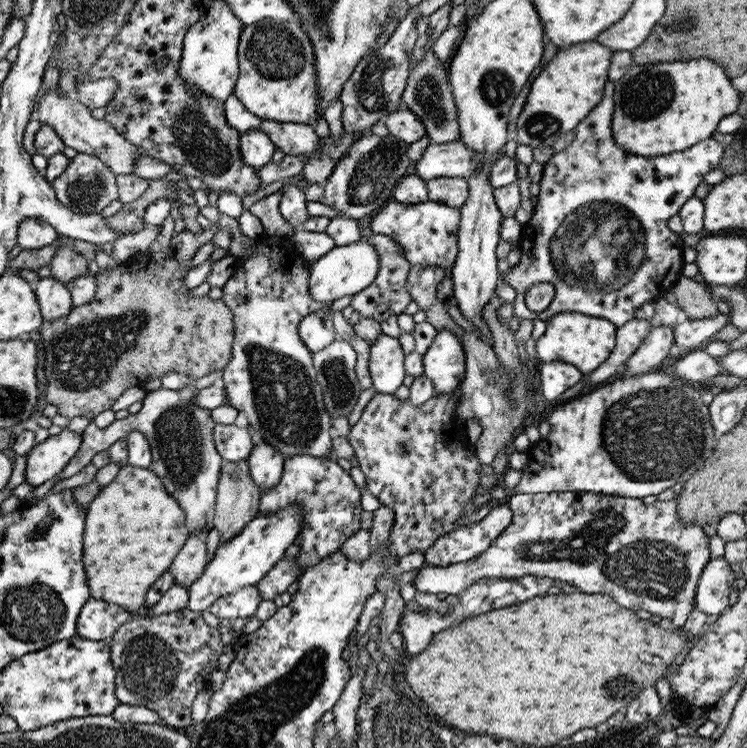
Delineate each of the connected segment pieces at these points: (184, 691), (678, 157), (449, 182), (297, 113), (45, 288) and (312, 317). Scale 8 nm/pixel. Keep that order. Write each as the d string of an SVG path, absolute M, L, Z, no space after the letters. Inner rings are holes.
M188 607L182 610L161 614L160 616L140 616L125 622L114 633L110 642L112 647L112 659L116 676L117 698L121 704L145 706L159 714L160 722L164 725L177 728L190 726L190 708L196 698L196 694L204 688L211 688L210 674L218 669L218 658L224 650L224 643L220 637L221 631L206 623L201 613L190 610Z
M608 81L604 87L600 102L598 102L598 104L586 115L586 118L582 119L582 122L579 122L576 125L573 141L564 150L554 153L550 159L543 164L542 176L539 180L540 192L537 196L537 204L534 206L534 212L532 212L530 221L521 227L521 238L518 240L520 260L516 266L509 269L509 273L505 276L507 284L516 291L513 314L516 315L520 321L536 320L536 318L547 321L555 314L562 314L563 312L580 312L582 314L587 314L588 316L605 318L619 327L626 324L629 320L634 319L634 314L636 314L636 310L638 310L640 306L646 304L646 302L652 302L652 300L658 299L659 297L664 297L666 293L670 292L673 286L677 283L677 280L683 274L682 267L684 266L685 261L682 257L682 251L685 248L685 245L680 242L681 235L670 230L668 221L672 216L678 215L678 212L680 212L680 208L682 208L682 204L686 202L686 199L695 196L696 189L702 184L702 181L704 181L704 176L711 170L714 170L714 168L719 167L719 162L725 148L722 146L722 143L716 141L711 136L682 152L673 152L672 154L666 154L664 156L646 157L626 152L622 147L617 146L613 141L614 138L612 138L611 120L614 108L614 89L615 84ZM538 282L550 282L555 288L554 298L549 306L540 313L528 309L526 303L524 303L526 292L530 290L532 284L538 284Z
M465 178L426 179L428 198L432 202L439 202L449 207L460 208L469 197L469 184Z
M264 18L242 27L238 41L240 74L233 94L254 115L280 123L315 125L318 118L318 75L312 41L296 22Z
M51 276L39 279L34 287L45 321L64 318L74 308L72 292L62 281Z
M331 309L307 314L299 322L297 331L302 342L313 353L330 346L336 340Z

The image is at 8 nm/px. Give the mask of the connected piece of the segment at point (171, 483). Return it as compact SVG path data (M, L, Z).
M188 386L184 390L168 390L166 388L158 388L157 390L147 391L143 398L142 408L136 414L130 414L124 420L115 420L108 428L97 428L94 421L86 426L82 435L82 448L78 450L77 456L70 462L65 469L58 473L58 477L66 480L74 474L78 474L82 469L88 467L92 463L92 459L96 454L109 450L118 440L127 438L130 432L138 431L148 438L150 449L152 450L152 464L149 467L153 470L158 479L162 480L162 486L166 490L170 490L170 494L174 494L174 498L178 500L178 504L182 506L182 510L186 510L186 522L190 522L190 536L195 536L199 530L203 530L206 526L206 518L210 508L214 508L216 499L216 484L218 483L218 474L220 474L220 454L217 450L217 440L214 439L214 426L217 424L211 418L211 410L196 406L193 403L193 396L197 393L195 386Z

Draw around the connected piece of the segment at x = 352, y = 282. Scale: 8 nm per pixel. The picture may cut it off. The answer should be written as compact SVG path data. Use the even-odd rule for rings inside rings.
M365 237L346 246L335 246L318 260L309 263L309 295L316 302L334 302L342 296L352 296L373 283L378 272L379 258L376 249Z

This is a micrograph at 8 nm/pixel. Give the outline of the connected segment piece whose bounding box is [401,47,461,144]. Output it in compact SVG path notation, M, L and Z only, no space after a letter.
M432 47L425 50L416 68L410 72L401 98L406 101L408 110L422 122L425 134L432 143L444 144L461 140L457 106L450 90L447 62L439 61Z

